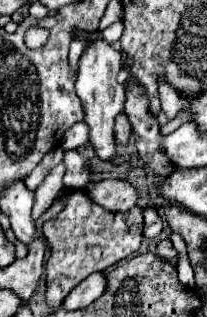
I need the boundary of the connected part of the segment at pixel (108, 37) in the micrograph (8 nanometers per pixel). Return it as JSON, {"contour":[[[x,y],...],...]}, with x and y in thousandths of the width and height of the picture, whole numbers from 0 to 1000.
{"contour":[[[556,69],[556,76],[536,76],[536,82],[507,88],[507,95],[498,95],[488,104],[498,110],[498,120],[522,136],[546,136],[580,123],[594,95],[599,95],[594,69]]]}

